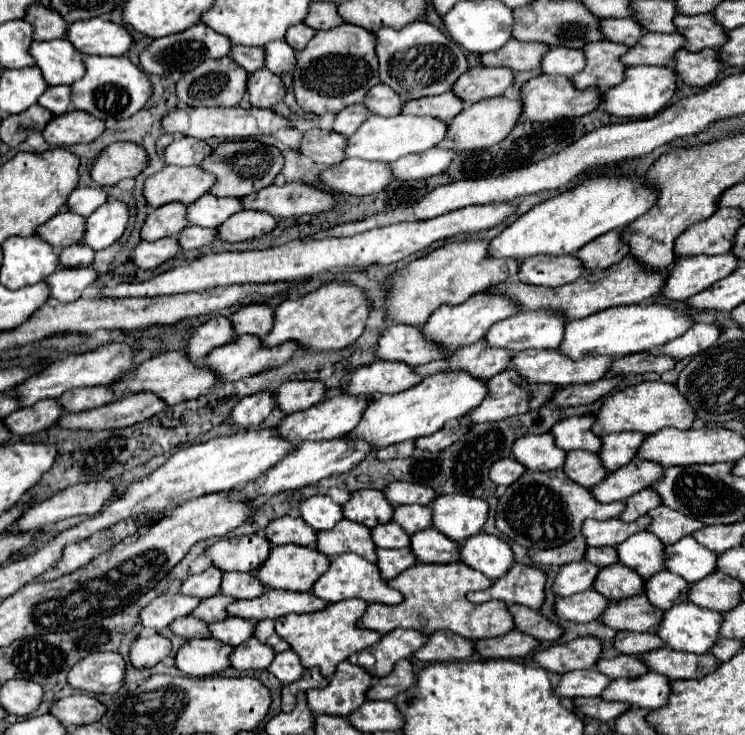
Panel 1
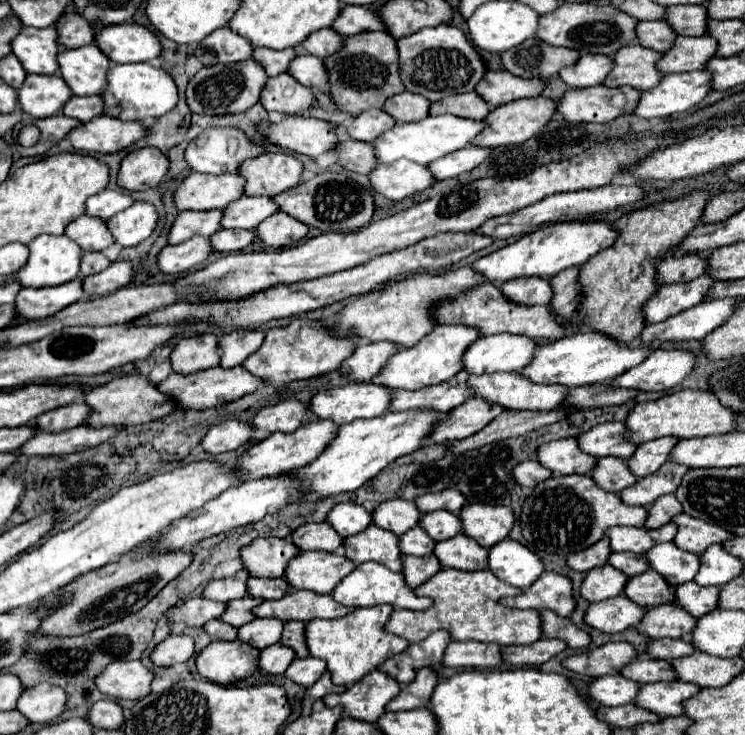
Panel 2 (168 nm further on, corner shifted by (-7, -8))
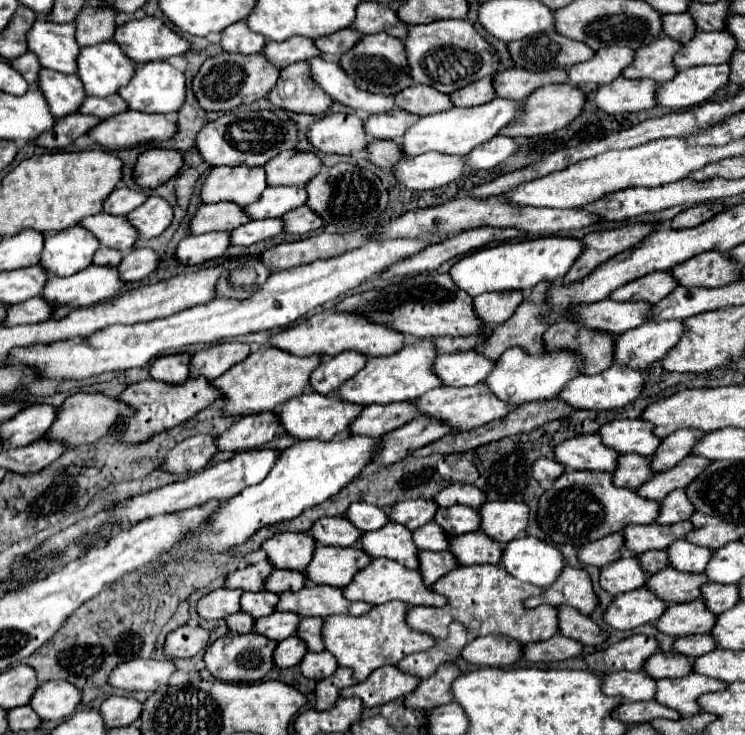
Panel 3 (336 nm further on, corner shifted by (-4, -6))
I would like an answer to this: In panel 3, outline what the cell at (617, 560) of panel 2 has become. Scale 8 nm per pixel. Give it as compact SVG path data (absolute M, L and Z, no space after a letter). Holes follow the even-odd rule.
M650 550L648 554L640 554L638 558L644 564L644 570L648 574L656 574L656 572L660 572L660 570L664 570L664 568L670 566L666 550Z

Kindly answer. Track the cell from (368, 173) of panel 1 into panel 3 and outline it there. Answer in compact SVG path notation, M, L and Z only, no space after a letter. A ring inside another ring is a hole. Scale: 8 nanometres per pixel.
M426 152L400 160L394 166L394 174L396 180L410 190L430 190L458 180L464 174L464 168L462 156Z

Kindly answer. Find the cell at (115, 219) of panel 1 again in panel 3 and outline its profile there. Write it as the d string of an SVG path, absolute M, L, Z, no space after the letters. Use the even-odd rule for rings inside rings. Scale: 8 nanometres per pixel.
M150 196L142 206L128 214L128 220L140 230L140 238L160 236L174 218L174 208L160 196Z

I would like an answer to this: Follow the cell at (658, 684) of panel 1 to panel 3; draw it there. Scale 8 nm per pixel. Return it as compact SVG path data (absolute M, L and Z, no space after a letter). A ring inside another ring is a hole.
M692 672L684 678L676 678L676 680L670 680L670 678L658 680L656 700L660 704L668 704L670 708L678 710L684 716L694 716L700 712L698 698L702 694L718 692L724 688L728 688L728 684L724 684L716 678L708 678L704 674Z

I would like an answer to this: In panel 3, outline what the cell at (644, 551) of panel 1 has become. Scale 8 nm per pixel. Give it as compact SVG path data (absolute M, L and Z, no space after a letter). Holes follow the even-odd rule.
M682 538L680 542L672 542L672 546L668 546L668 554L670 554L670 564L682 572L704 572L706 564L710 562L714 550L708 550L704 546L696 546L692 542L688 542L686 538Z

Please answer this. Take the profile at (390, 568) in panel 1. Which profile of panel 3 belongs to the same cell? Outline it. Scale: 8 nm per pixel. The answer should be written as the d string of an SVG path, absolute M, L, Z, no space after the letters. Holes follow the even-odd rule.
M422 550L420 552L420 572L422 572L424 584L428 584L428 586L432 586L438 578L448 574L456 566L458 566L458 562L456 562L454 554L448 550L444 550L444 552Z

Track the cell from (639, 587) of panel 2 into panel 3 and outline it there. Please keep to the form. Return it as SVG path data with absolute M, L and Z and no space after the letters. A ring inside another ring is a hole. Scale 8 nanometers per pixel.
M666 568L660 574L654 574L648 578L646 588L656 592L658 596L664 598L668 604L678 604L678 602L692 602L702 598L700 588L708 582L706 574L690 574L690 572L680 572L676 568Z

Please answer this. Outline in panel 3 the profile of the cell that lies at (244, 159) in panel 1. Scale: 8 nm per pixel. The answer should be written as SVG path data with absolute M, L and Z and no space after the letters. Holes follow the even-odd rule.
M298 150L278 154L264 166L270 186L304 186L320 172L320 168L322 162L314 152Z

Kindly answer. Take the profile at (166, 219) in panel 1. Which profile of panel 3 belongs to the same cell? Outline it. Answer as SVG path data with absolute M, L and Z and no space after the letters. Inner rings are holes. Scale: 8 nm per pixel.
M218 202L200 206L190 222L190 230L192 234L234 230L236 226L242 226L246 222L250 222L250 216L244 212L242 206L238 206L236 202Z

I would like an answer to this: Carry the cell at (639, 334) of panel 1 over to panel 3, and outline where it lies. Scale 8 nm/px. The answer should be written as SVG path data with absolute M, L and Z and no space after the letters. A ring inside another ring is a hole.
M508 348L496 362L492 372L484 378L484 384L488 390L508 406L520 406L526 402L538 402L538 400L550 400L556 396L556 390L568 382L568 378L580 376L582 362L576 358L576 354L554 350L552 354L542 356L530 356L524 354L524 350Z

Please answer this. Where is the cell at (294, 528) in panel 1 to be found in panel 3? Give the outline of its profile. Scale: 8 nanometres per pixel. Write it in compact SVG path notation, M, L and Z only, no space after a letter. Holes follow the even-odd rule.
M344 516L340 518L320 518L310 534L320 544L328 546L356 546L362 538L362 530L358 530L352 522L348 522Z

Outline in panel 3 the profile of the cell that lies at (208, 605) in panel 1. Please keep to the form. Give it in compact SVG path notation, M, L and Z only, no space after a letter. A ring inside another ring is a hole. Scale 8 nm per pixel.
M262 590L262 592L244 592L244 596L240 600L242 610L252 614L254 618L272 614L276 610L276 602L278 602L278 594L268 592L268 590Z

